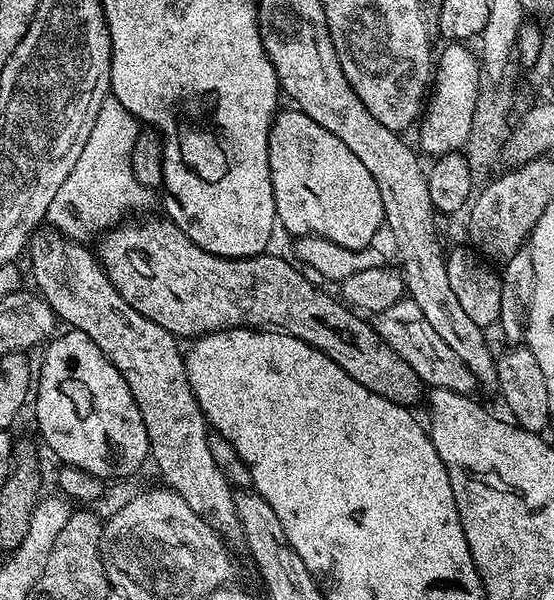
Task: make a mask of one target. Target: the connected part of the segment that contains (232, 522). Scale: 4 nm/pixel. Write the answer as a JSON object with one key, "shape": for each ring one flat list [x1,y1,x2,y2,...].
{"shape":[[39,229,32,234,29,244,29,256,31,255,31,275,35,278,38,294,42,295,43,300,54,309,56,316,60,320,67,322,68,328,76,331,83,331,88,337,89,341,93,341,93,345,97,345,101,349,101,353,105,353,105,357,109,357,109,361,119,370,121,377,125,377,125,381,129,385,129,393,133,393,133,401,139,406,141,413,141,421,145,421,145,433,147,434,147,445,149,448,150,458,155,459,155,463,159,466,159,471,163,474,163,479,170,490,176,491,189,505,189,509,193,509,193,513,197,513,197,517,201,517,205,522,212,527,213,530,218,531,223,536,224,540,236,541,242,540,243,530,239,524,237,517,237,509,235,508,236,492,233,490,229,480,225,477,225,473,221,473,221,469,217,469,217,461,213,461,213,453,209,453,209,441,207,436,209,434,209,424,207,418,203,415,203,410,199,407,197,397,193,393,193,389,187,380,187,365,185,362,184,352,179,352,181,346,180,340,176,336,171,335,165,329,161,329,161,325,157,325,157,321,149,321,149,317,141,317,141,313,137,313,137,309,133,309,133,305,129,305,129,301,125,301,125,297,121,297,121,293,117,293,115,286,109,281,109,277,103,271,103,264,99,262,94,254,91,255,86,251,82,242,68,239,65,235,60,235,54,229]]}

